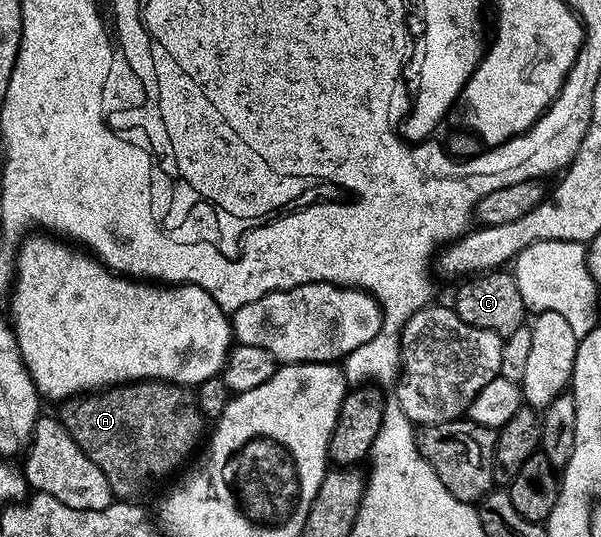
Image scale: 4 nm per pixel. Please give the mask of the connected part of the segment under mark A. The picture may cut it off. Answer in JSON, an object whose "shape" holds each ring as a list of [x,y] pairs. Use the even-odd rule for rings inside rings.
{"shape":[[[124,382],[118,386],[108,386],[98,392],[68,398],[62,406],[63,427],[67,429],[69,436],[73,436],[73,440],[77,440],[81,452],[85,452],[85,456],[89,456],[89,460],[93,460],[93,464],[97,464],[97,468],[105,472],[105,480],[109,480],[111,493],[119,500],[138,499],[138,494],[153,489],[158,482],[165,481],[174,470],[182,471],[188,465],[187,457],[195,449],[200,449],[205,438],[205,417],[199,407],[196,391],[179,386],[175,382]]]}

